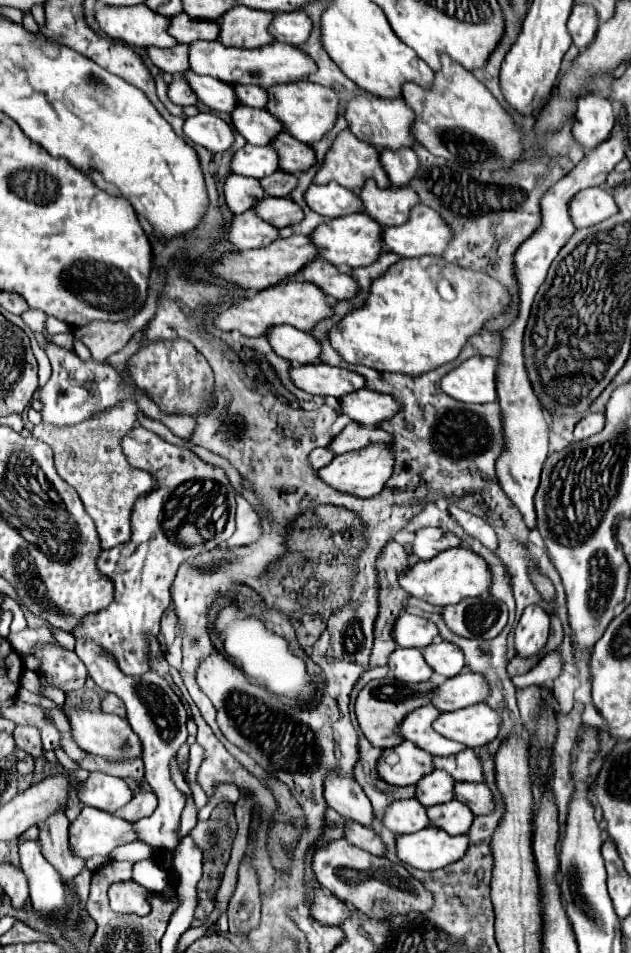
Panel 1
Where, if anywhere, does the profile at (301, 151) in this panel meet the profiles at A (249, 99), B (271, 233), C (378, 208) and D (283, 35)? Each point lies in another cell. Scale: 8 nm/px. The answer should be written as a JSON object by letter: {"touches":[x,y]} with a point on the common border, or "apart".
{"A":"apart","B":"apart","C":"apart","D":"apart"}

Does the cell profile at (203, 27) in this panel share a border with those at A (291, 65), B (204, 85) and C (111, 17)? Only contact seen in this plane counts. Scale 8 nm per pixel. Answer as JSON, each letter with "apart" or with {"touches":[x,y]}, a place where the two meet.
{"A":{"touches":[203,39]},"B":"apart","C":{"touches":[169,33]}}

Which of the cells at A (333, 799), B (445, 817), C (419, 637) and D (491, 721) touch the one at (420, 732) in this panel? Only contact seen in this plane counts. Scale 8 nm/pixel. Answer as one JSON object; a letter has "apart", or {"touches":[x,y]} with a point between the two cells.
{"A":"apart","B":"apart","C":"apart","D":{"touches":[445,736]}}

